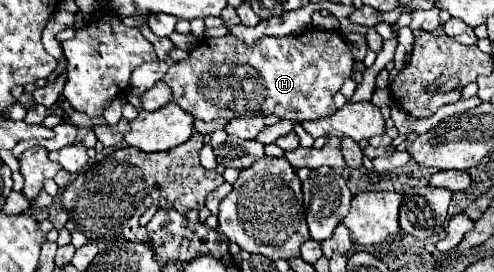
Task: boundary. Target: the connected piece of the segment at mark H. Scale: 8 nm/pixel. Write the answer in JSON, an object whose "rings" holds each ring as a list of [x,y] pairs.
{"rings":[[[309,28],[301,34],[291,36],[263,36],[253,46],[247,46],[239,38],[227,34],[221,38],[205,38],[207,42],[199,44],[189,52],[187,60],[181,60],[173,68],[169,68],[163,82],[167,82],[173,90],[173,102],[187,110],[191,116],[199,120],[215,120],[215,118],[251,118],[251,116],[267,116],[275,114],[287,120],[321,120],[337,112],[333,94],[341,88],[345,78],[351,76],[353,56],[345,42],[345,38],[337,30]]]}

